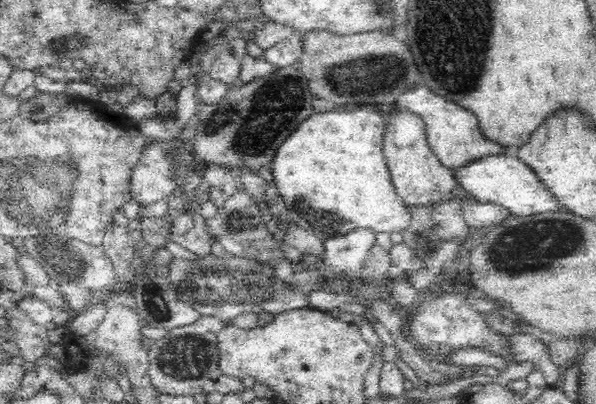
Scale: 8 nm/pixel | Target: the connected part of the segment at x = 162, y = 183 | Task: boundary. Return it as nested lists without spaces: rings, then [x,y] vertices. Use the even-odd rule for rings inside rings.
[[[159,146],[150,148],[143,157],[143,163],[135,169],[133,175],[133,194],[141,205],[159,201],[173,193],[175,180],[170,175],[170,163]]]

